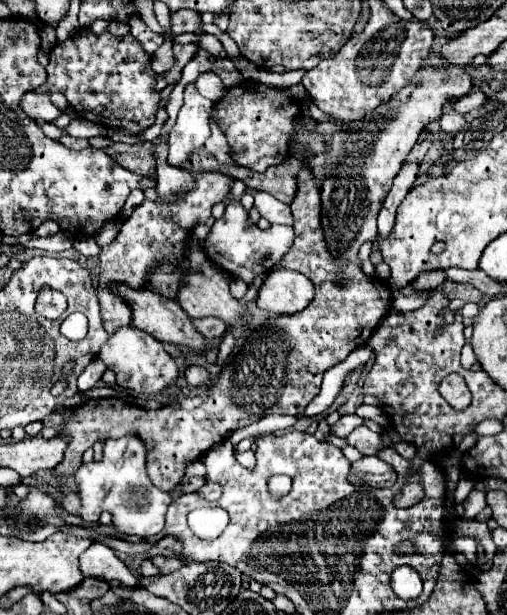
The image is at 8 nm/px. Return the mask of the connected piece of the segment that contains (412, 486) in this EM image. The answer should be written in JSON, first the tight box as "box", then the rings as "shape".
{"box":[393,473,423,507],"shape":[[[413,473],[411,479],[407,481],[407,485],[403,487],[403,491],[401,491],[399,495],[395,495],[393,503],[395,503],[397,507],[411,507],[411,505],[417,503],[421,497],[423,497],[423,489],[419,487],[419,483],[417,483],[417,475]]]}

